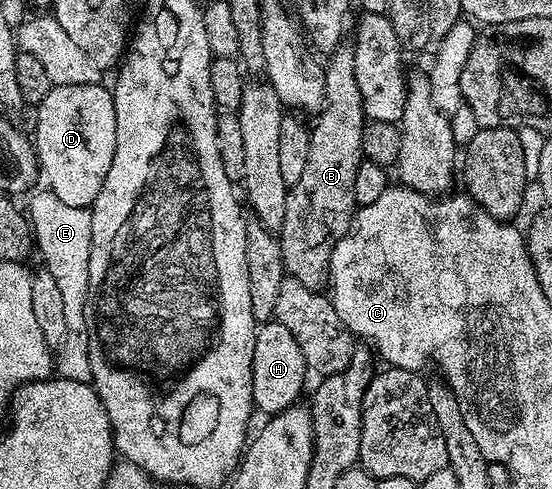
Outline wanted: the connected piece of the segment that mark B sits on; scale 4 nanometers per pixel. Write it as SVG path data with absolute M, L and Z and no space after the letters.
M351 59L329 63L324 84L328 87L328 95L318 116L320 121L310 132L306 170L297 184L291 185L284 225L278 232L287 275L317 290L323 289L329 279L328 264L334 246L353 227L358 212L354 184L361 164L365 163L362 138L366 117Z

